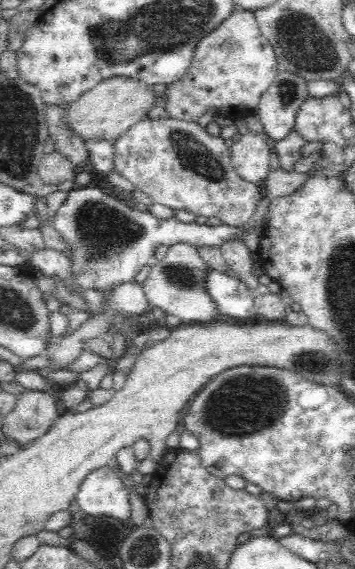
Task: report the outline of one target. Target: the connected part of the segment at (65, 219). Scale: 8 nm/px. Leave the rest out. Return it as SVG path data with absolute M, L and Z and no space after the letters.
M81 187L72 189L64 204L51 217L53 228L63 242L67 244L69 258L69 292L83 300L83 310L89 318L98 316L108 304L110 290L119 284L135 281L141 267L153 263L153 255L157 247L174 246L178 243L191 244L193 247L219 247L225 239L233 235L241 235L238 226L198 225L197 223L181 223L178 218L166 221L153 216L150 211L138 210L129 203L117 200L104 193L99 187Z

